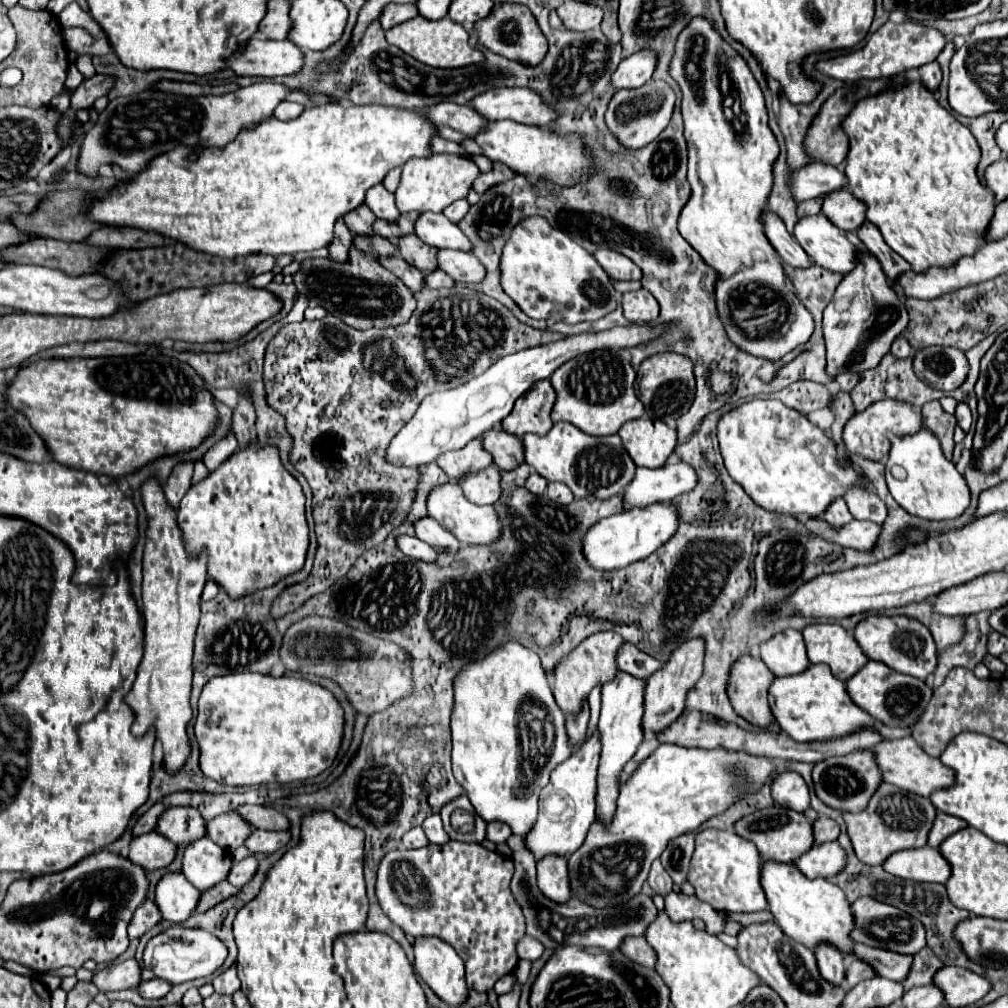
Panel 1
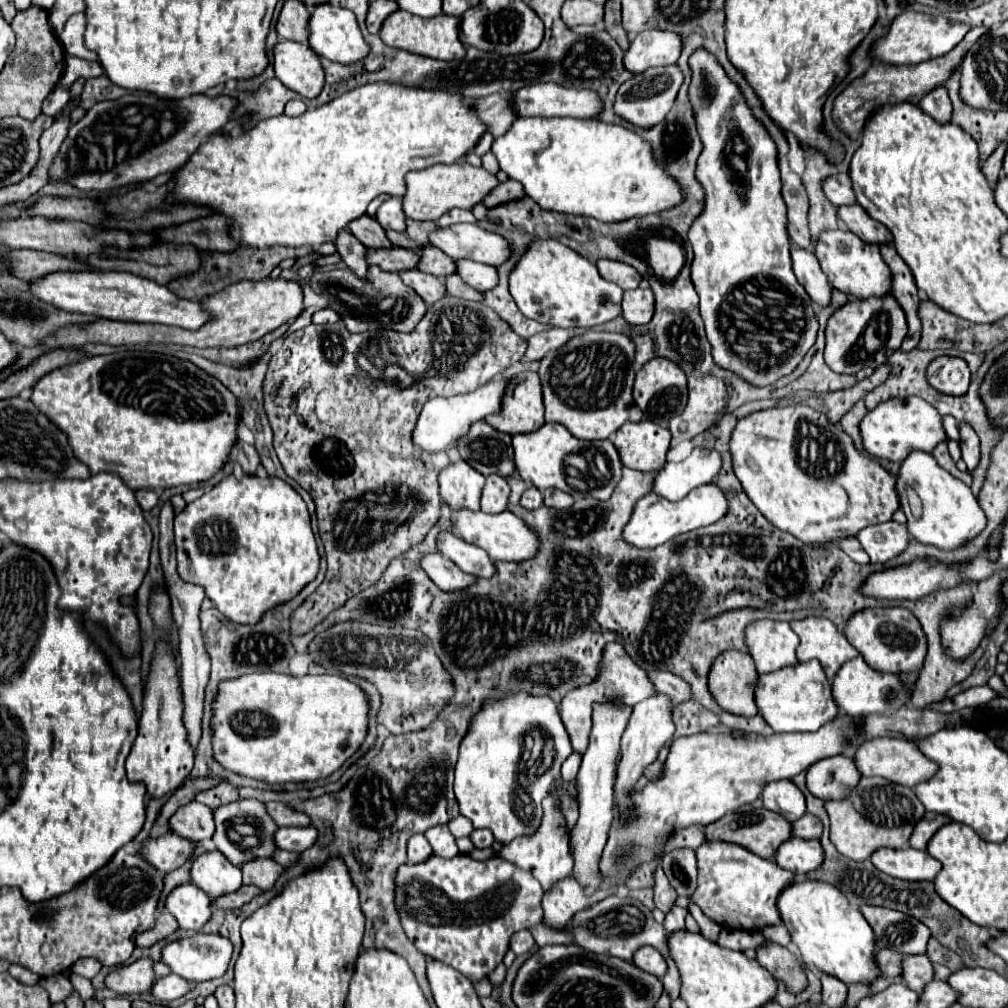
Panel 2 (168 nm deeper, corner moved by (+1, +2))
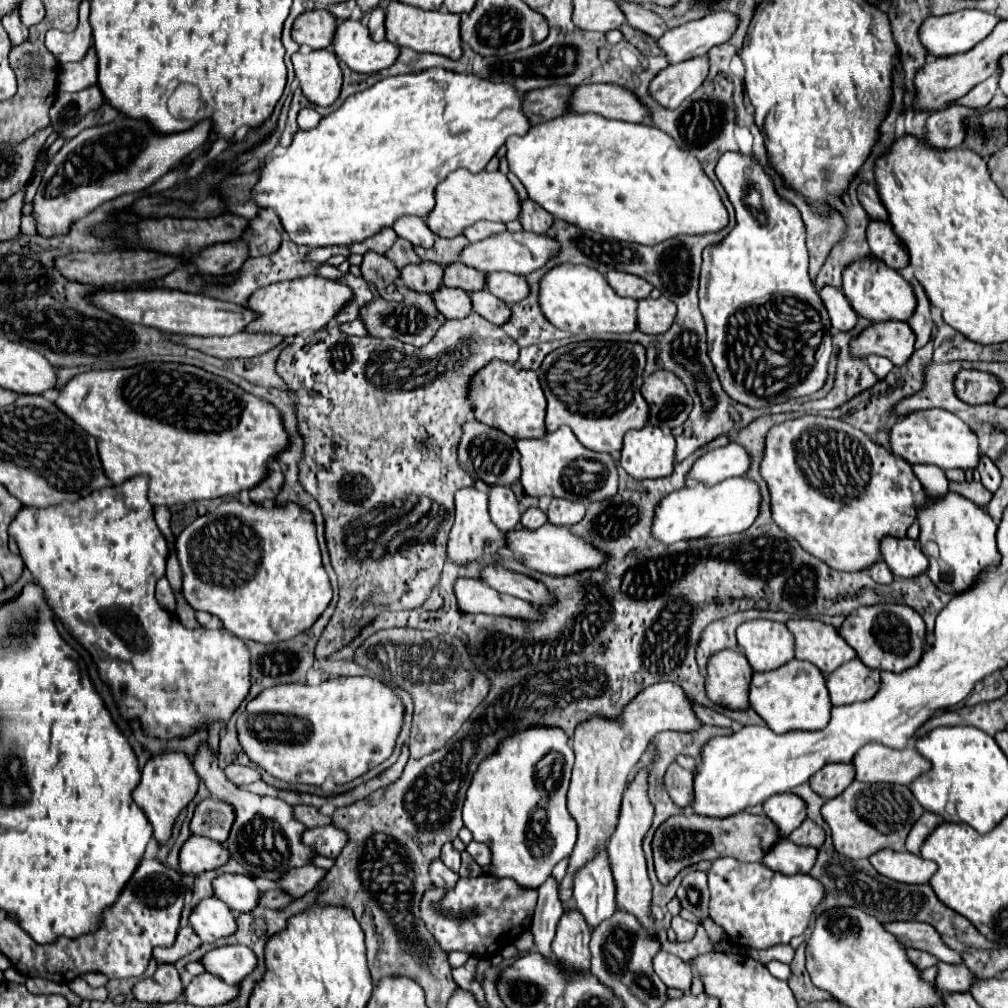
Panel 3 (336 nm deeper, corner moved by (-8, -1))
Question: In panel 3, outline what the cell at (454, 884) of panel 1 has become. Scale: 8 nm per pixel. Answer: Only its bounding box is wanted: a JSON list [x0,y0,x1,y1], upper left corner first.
[419,874,537,958]

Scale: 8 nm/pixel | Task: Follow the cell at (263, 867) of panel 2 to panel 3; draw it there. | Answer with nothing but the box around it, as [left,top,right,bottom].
[277,864,323,896]

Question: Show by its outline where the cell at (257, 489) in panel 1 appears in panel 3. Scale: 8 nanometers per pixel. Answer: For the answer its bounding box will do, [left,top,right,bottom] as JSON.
[175,498,331,644]

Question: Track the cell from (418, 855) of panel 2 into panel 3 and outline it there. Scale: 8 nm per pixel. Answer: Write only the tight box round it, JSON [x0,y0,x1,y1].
[429,858,459,888]

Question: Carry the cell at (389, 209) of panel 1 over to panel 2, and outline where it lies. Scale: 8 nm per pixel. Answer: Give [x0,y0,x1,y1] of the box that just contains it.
[376,197,406,231]

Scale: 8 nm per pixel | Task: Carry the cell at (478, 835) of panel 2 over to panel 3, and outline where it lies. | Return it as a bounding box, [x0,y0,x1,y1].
[467,842,491,866]

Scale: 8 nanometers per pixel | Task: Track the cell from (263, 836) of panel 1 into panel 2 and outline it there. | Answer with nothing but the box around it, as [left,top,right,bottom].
[276,825,318,853]

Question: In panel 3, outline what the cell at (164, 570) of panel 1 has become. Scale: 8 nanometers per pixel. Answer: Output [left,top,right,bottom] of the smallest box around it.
[133,750,199,842]

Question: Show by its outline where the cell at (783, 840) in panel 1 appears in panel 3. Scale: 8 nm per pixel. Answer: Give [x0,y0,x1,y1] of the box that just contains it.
[653,812,781,884]

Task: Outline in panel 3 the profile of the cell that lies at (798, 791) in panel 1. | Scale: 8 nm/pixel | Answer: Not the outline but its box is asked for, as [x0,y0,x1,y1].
[763,792,807,836]

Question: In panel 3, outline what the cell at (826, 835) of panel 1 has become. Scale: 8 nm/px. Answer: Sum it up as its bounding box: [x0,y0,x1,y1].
[789,820,825,846]

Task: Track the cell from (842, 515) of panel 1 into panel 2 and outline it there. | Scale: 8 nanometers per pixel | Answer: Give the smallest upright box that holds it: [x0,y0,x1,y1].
[838,539,870,565]

